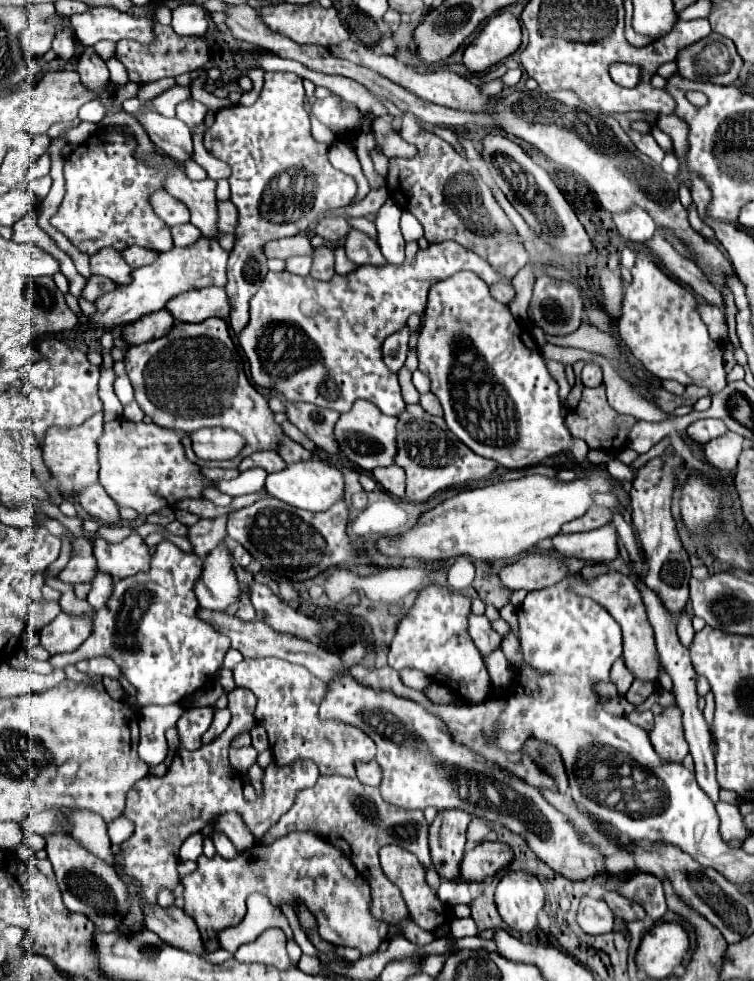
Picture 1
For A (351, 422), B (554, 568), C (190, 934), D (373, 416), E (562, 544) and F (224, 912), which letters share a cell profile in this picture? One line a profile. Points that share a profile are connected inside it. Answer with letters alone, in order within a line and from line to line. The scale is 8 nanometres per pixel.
A D
B
C
E
F

